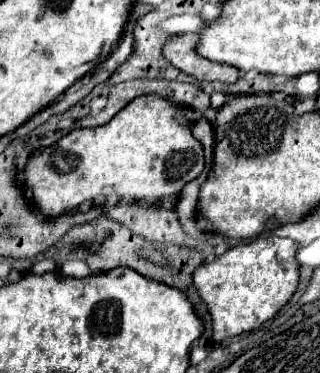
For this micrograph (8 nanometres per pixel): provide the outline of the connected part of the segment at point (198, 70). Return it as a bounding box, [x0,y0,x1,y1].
[162,33,240,83]

